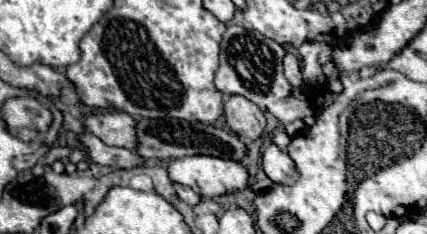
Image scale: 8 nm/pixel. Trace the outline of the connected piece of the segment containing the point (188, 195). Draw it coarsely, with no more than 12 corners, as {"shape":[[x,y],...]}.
{"shape":[[175,185],[177,195],[191,207],[201,201],[193,189]]}

